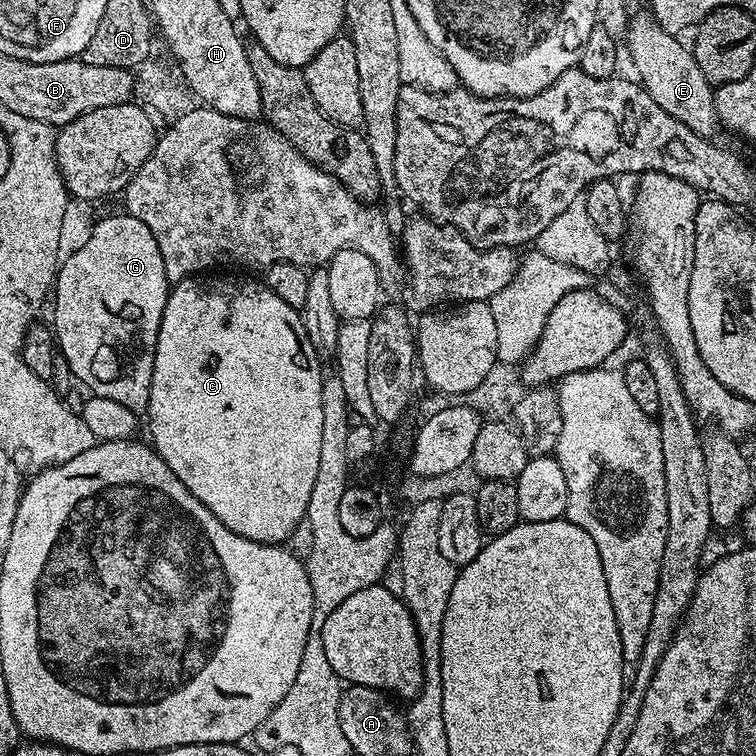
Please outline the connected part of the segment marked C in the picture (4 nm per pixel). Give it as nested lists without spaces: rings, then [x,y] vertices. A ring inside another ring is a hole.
[[[207,276],[180,280],[169,291],[166,310],[162,314],[162,326],[158,330],[158,342],[156,343],[156,353],[154,354],[154,378],[152,379],[152,389],[150,390],[150,398],[146,409],[148,428],[152,431],[150,444],[151,447],[156,449],[157,454],[162,458],[162,462],[166,462],[166,466],[170,466],[170,470],[174,470],[178,482],[182,482],[182,486],[186,486],[190,490],[190,494],[194,494],[194,498],[198,498],[198,502],[202,502],[202,506],[206,506],[206,510],[210,510],[210,514],[214,514],[214,518],[218,518],[218,522],[222,522],[230,530],[234,530],[234,534],[238,534],[242,538],[250,538],[254,542],[262,542],[263,544],[283,545],[287,541],[284,539],[299,524],[301,527],[302,521],[307,517],[310,490],[314,490],[314,478],[318,475],[318,457],[320,447],[322,447],[322,386],[325,378],[325,373],[323,371],[320,372],[321,357],[314,350],[314,346],[306,334],[306,326],[304,325],[301,309],[294,306],[286,306],[286,302],[282,302],[282,298],[278,298],[278,294],[274,294],[274,290],[270,290],[267,284],[263,282],[255,284],[252,280],[227,280],[224,276]]]

